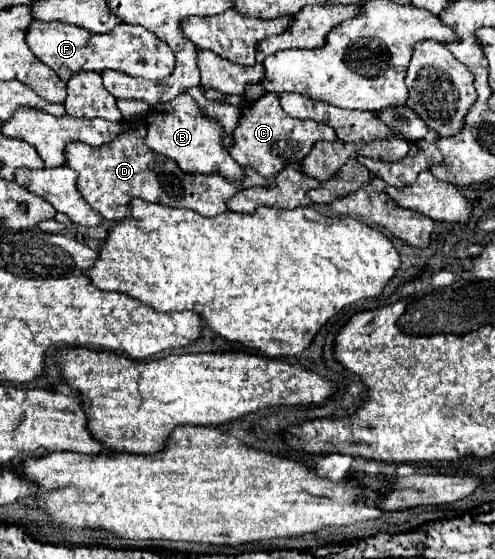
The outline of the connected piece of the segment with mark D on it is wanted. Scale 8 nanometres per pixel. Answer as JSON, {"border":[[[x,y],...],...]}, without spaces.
{"border":[[[134,126],[132,130],[118,136],[114,142],[104,144],[100,148],[92,148],[88,144],[68,144],[66,148],[66,162],[78,176],[78,190],[88,200],[88,204],[100,212],[106,220],[122,220],[128,216],[128,204],[132,198],[144,198],[148,202],[158,202],[172,208],[190,208],[206,218],[214,218],[222,212],[228,212],[226,200],[232,198],[236,192],[252,186],[268,186],[268,180],[252,168],[244,168],[244,180],[228,180],[214,174],[192,176],[182,172],[178,164],[166,156],[152,152],[146,144],[146,128]]]}

